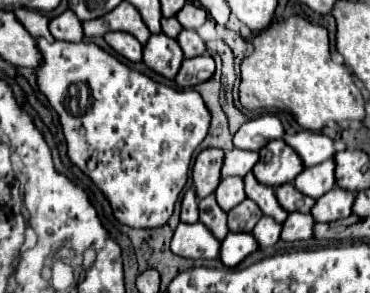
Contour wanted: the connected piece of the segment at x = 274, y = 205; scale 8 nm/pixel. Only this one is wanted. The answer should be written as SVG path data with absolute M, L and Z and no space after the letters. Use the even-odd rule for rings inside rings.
M248 173L244 177L244 191L246 191L246 197L252 199L262 209L262 213L268 215L268 217L272 217L274 221L282 223L288 217L288 213L278 205L278 199L274 195L274 189L258 183L252 173Z

